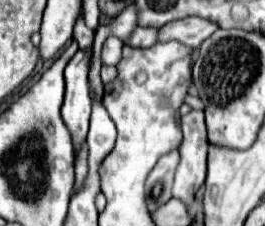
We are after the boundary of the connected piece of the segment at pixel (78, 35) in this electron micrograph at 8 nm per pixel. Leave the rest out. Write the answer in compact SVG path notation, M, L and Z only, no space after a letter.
M79 18L77 20L77 24L75 24L75 32L73 32L73 38L77 40L77 44L79 44L79 48L91 48L91 44L93 44L93 30L89 30L85 24L83 24L83 18Z

